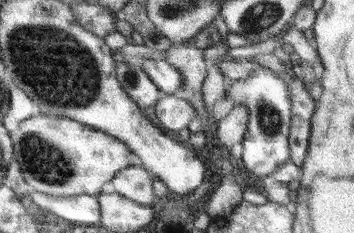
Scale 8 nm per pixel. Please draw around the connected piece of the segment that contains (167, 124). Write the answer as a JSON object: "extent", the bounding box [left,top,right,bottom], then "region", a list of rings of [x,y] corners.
{"extent":[154,94,197,133],"region":[[[163,94],[154,106],[159,127],[172,133],[185,129],[197,115],[196,109],[188,100],[175,97],[173,94]]]}

